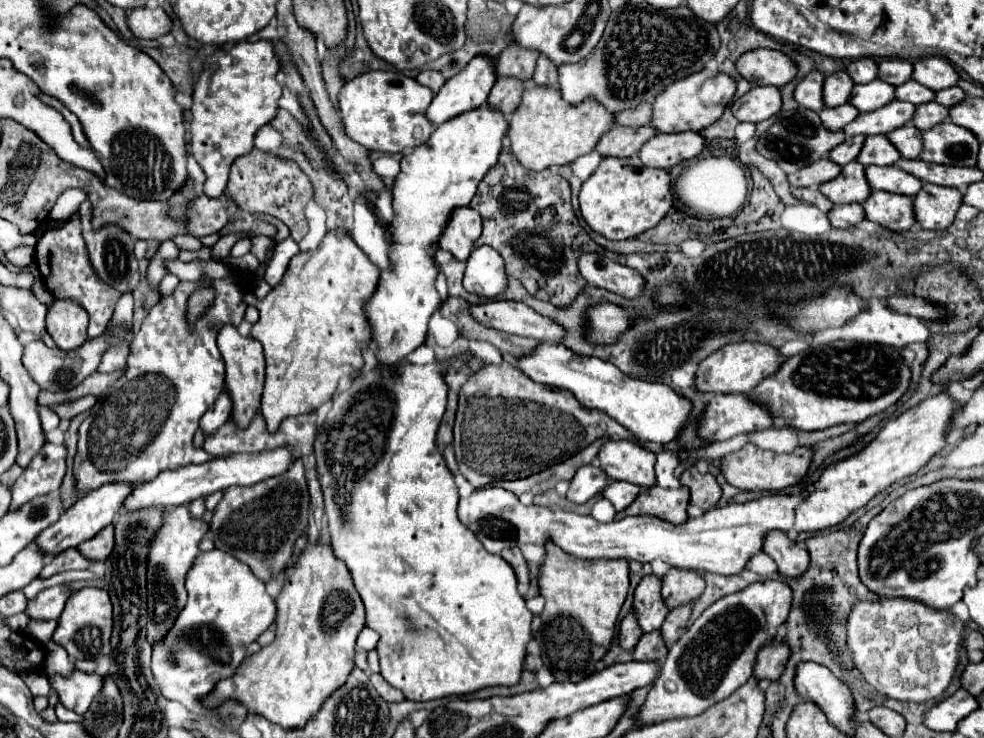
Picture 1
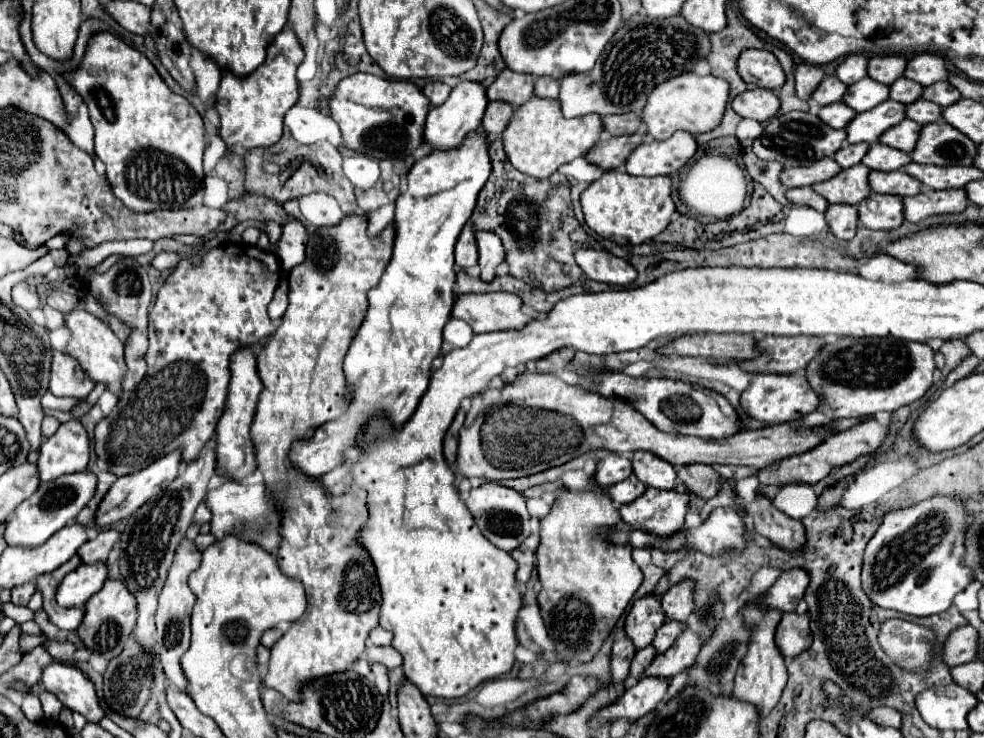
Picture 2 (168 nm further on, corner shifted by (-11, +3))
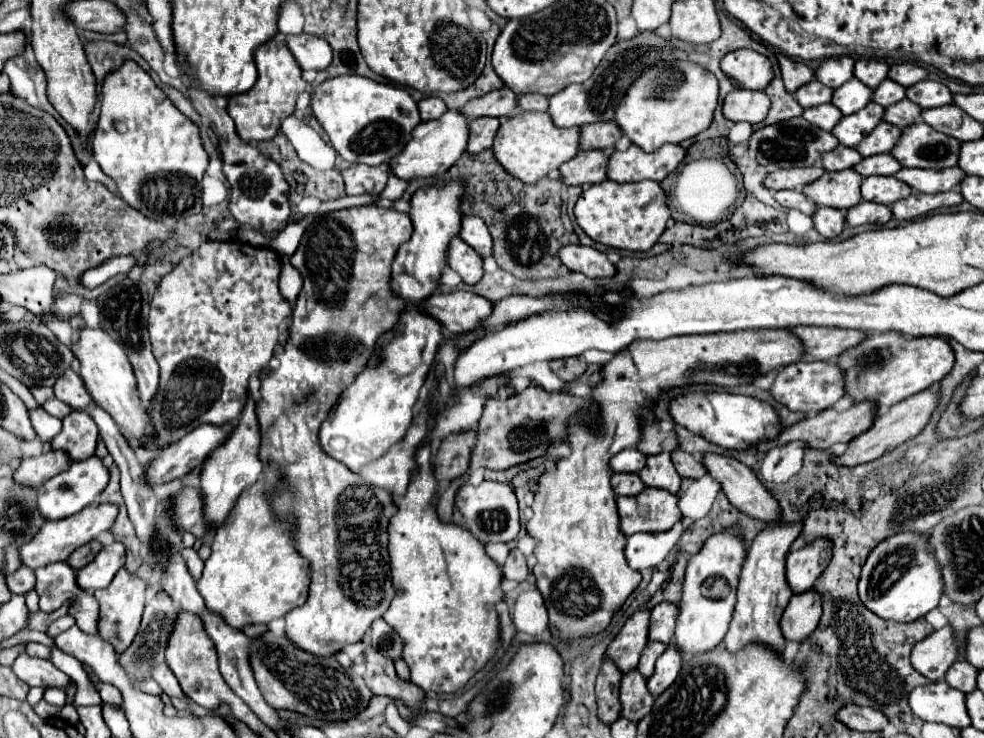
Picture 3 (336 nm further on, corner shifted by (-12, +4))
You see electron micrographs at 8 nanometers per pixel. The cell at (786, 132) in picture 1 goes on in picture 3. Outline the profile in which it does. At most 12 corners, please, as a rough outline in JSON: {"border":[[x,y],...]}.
{"border":[[804,117],[756,129],[748,149],[760,165],[818,167],[832,133]]}

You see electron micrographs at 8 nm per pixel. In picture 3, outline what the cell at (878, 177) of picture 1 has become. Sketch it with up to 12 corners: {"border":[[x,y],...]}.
{"border":[[894,177],[862,181],[862,199],[892,205],[912,191]]}

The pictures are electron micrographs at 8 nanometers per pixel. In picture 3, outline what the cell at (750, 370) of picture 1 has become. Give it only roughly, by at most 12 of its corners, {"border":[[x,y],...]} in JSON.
{"border":[[800,325],[792,329],[804,351],[836,361],[868,333]]}

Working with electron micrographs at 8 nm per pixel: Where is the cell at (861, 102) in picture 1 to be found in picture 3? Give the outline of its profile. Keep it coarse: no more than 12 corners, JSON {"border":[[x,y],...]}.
{"border":[[850,79],[834,89],[832,105],[842,115],[868,105],[872,91]]}

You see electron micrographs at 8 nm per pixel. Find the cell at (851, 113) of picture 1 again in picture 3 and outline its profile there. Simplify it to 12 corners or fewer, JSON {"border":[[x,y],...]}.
{"border":[[832,103],[804,109],[804,119],[832,131],[842,113]]}

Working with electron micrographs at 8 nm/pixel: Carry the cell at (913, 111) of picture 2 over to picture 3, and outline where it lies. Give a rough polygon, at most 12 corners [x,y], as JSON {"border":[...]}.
{"border":[[902,99],[884,109],[884,121],[902,129],[920,121],[922,109]]}

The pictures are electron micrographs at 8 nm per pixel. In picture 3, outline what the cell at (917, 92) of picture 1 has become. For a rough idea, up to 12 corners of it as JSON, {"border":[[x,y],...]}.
{"border":[[884,79],[872,101],[884,107],[902,101],[906,89]]}

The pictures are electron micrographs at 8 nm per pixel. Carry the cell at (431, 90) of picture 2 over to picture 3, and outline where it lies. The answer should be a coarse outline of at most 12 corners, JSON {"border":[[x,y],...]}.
{"border":[[426,97],[418,103],[420,119],[440,119],[446,105],[440,97]]}

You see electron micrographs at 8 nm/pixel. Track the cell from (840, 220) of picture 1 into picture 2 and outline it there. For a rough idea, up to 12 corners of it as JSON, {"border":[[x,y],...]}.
{"border":[[831,204],[825,212],[829,228],[851,240],[859,214],[855,206]]}

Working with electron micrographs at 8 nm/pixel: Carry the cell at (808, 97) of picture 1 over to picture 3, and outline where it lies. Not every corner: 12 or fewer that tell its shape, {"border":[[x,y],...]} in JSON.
{"border":[[776,55],[788,93],[814,79],[806,63]]}

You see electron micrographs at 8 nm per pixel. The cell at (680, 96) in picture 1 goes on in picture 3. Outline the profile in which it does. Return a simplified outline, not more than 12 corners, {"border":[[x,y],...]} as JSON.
{"border":[[676,59],[630,83],[614,123],[656,151],[710,127],[716,77]]}

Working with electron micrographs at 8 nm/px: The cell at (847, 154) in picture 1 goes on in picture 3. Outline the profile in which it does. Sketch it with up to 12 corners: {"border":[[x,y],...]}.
{"border":[[838,145],[822,155],[824,171],[844,171],[862,157],[856,149]]}

